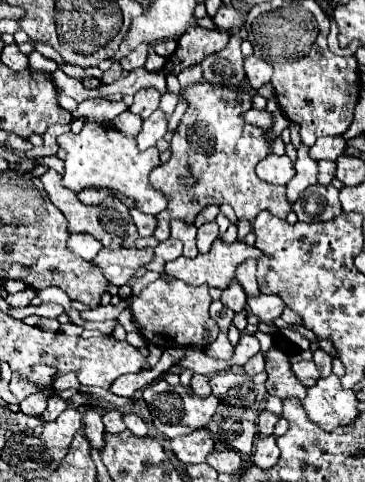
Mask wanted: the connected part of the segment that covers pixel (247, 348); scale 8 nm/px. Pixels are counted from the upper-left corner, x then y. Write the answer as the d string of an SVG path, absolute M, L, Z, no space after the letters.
M241 333L241 339L239 343L235 345L235 353L233 353L233 359L229 359L229 367L243 367L257 351L259 351L259 341L255 339L255 335L249 335L249 333Z

